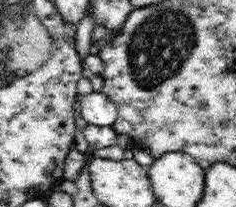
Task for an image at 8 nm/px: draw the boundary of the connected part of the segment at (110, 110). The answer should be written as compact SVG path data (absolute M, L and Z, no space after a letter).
M91 92L80 99L81 117L88 124L100 127L112 126L118 110L116 104L104 92Z

